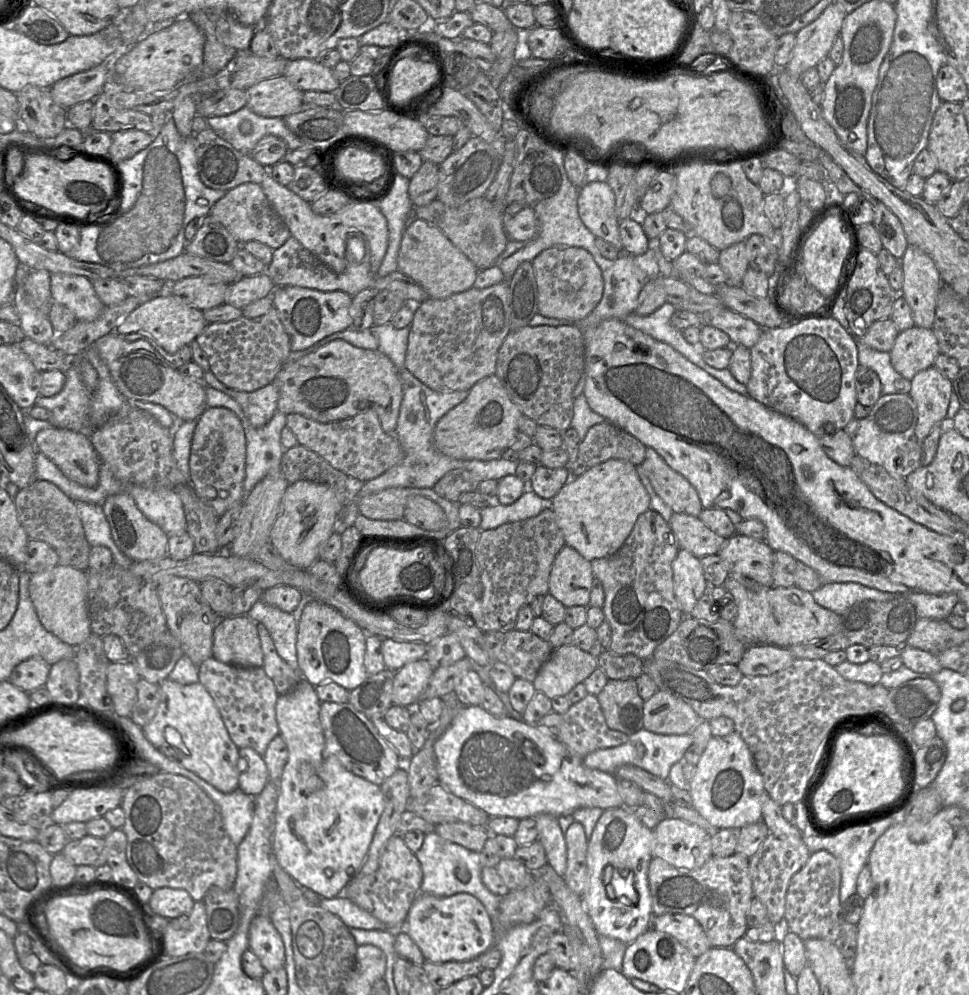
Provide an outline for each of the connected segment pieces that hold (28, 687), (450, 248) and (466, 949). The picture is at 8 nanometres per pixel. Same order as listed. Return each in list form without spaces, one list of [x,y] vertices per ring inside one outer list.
[[[41,658],[27,659],[13,669],[9,681],[26,693],[31,693],[34,690],[45,687],[50,667]]]
[[[416,217],[411,218],[403,232],[397,264],[397,271],[417,282],[433,299],[444,299],[472,288],[479,271],[440,229]]]
[[[419,893],[409,909],[404,930],[419,947],[425,960],[432,963],[472,960],[495,944],[493,923],[486,908],[467,893],[448,897]]]

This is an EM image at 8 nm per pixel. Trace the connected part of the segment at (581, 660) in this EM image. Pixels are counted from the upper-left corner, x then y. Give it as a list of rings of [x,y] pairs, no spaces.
[[[575,645],[556,648],[539,670],[533,686],[549,699],[566,696],[598,667],[597,658]]]

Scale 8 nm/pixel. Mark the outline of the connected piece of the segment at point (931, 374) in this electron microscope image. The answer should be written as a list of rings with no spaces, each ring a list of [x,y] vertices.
[[[934,366],[918,372],[911,380],[909,395],[917,408],[915,434],[923,439],[934,425],[947,417],[952,380]]]

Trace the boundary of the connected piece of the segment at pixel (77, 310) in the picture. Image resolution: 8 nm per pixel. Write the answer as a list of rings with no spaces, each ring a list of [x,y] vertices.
[[[51,273],[50,290],[52,302],[68,307],[77,320],[93,321],[106,307],[97,296],[92,281],[84,276]]]

